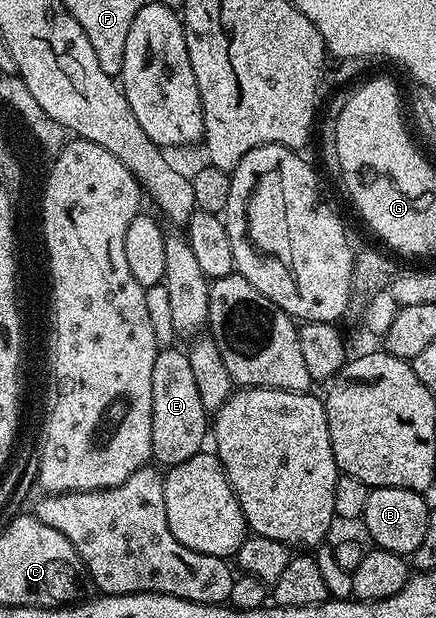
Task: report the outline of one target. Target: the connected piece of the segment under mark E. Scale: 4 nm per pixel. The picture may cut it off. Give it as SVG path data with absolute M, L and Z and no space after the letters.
M169 346L158 351L155 358L155 370L151 370L151 446L152 459L158 465L172 466L187 462L196 452L202 451L207 444L207 413L203 401L199 398L199 389L191 375L191 362L184 351L177 346Z

